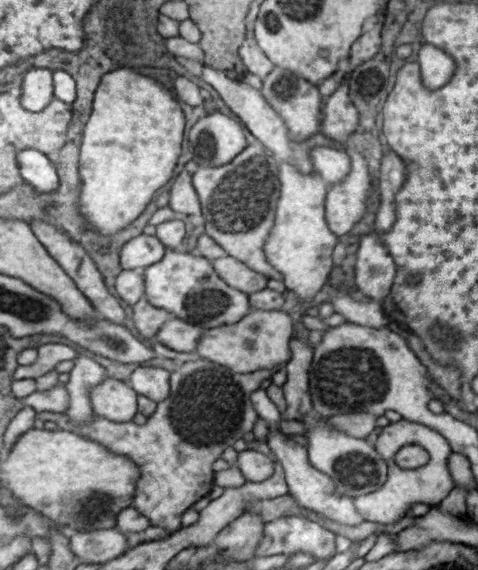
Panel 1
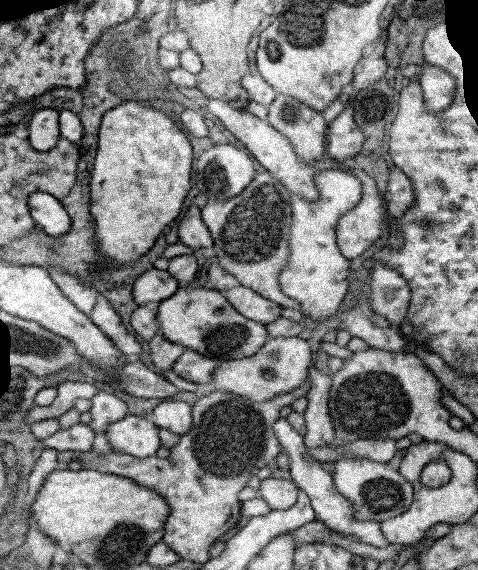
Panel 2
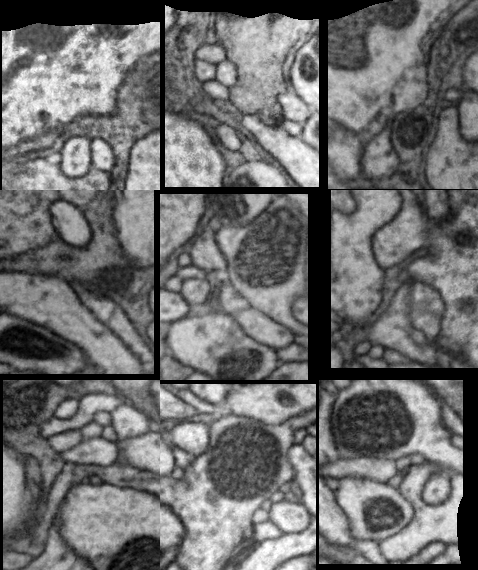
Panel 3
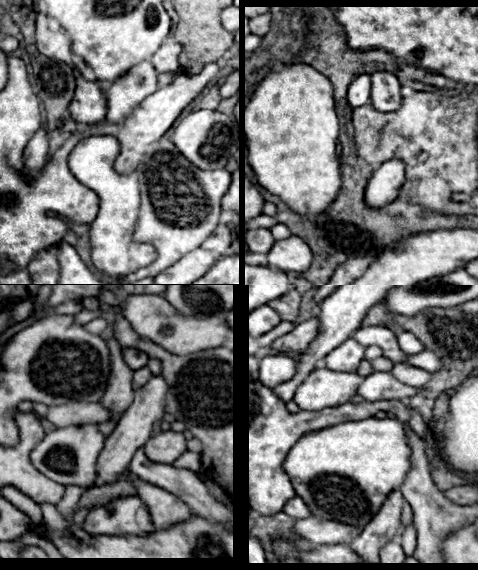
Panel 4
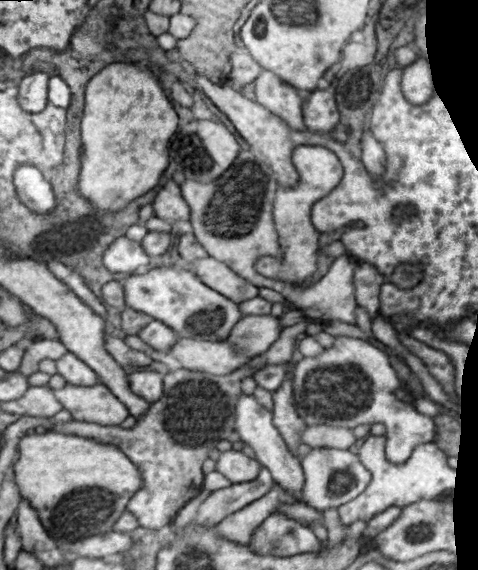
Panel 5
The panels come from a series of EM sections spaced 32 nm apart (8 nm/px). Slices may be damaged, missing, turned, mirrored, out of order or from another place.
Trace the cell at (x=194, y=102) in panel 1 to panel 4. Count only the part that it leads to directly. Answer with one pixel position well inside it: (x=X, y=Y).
(x=232, y=83)

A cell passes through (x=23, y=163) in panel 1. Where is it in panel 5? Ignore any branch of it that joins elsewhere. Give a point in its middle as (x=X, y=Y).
(x=38, y=195)

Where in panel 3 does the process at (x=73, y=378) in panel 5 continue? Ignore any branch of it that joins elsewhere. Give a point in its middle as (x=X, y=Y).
(x=127, y=421)

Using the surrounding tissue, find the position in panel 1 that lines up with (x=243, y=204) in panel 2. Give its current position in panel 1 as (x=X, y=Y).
(x=234, y=174)

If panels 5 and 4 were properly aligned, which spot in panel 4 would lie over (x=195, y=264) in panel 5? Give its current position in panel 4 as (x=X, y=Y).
(x=215, y=254)

